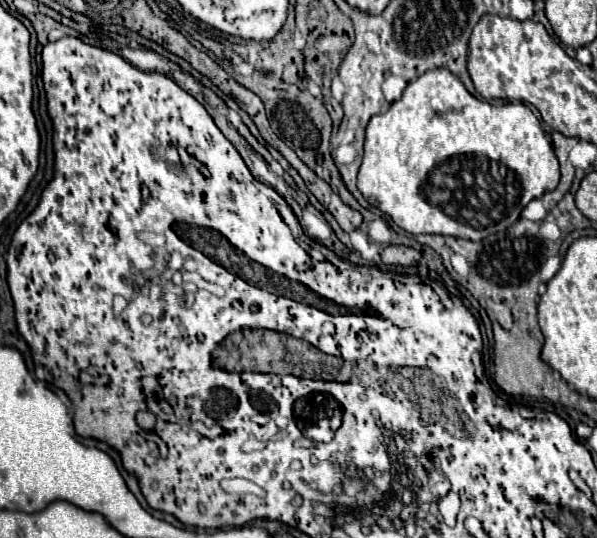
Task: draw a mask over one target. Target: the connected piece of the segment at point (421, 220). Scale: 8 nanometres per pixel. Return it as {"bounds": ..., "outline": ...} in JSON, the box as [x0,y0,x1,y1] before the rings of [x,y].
{"bounds":[357,67,559,241],"outline":[[[443,67],[423,73],[417,81],[407,85],[401,99],[393,101],[387,113],[371,117],[371,121],[367,125],[365,155],[363,155],[363,163],[361,163],[359,177],[357,177],[357,187],[363,193],[363,197],[371,205],[375,205],[383,213],[387,213],[407,233],[415,233],[415,235],[417,233],[439,233],[439,235],[453,235],[453,237],[461,237],[461,239],[469,239],[469,241],[481,241],[481,239],[485,239],[497,231],[505,231],[507,227],[511,227],[519,219],[523,207],[531,199],[537,199],[543,193],[557,189],[557,185],[559,185],[559,161],[557,161],[555,151],[553,151],[539,119],[535,117],[535,113],[525,103],[493,105],[493,103],[481,101],[465,89],[465,85],[459,81],[459,77],[455,77],[455,73],[451,73],[449,69],[443,69]]]}

